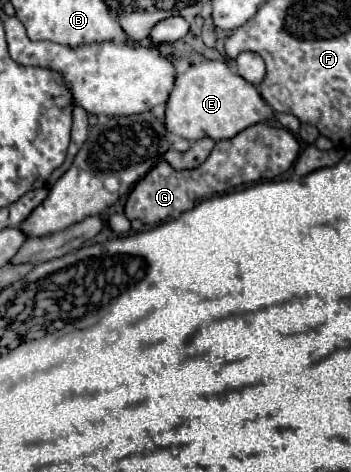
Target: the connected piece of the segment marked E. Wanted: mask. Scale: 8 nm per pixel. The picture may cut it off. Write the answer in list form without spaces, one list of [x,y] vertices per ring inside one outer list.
[[[204,60],[176,76],[174,88],[166,102],[164,126],[170,134],[182,136],[192,142],[206,136],[214,140],[228,140],[244,128],[272,116],[272,108],[262,100],[256,86],[234,74],[226,62]]]

